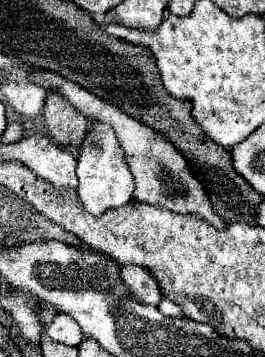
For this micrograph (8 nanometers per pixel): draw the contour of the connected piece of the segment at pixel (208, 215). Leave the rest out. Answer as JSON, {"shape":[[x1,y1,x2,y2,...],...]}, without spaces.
{"shape":[[41,71,37,75,33,75,33,79,37,83,43,83,47,89,51,91,57,91,61,93,63,97,67,97,67,101,77,107,87,119,97,119,97,121,105,121,109,123,115,133,117,133,117,139,119,139,119,145,125,153,125,159,127,159,127,165,135,177,135,193,133,197,143,201,143,203,149,203,149,205,157,205,157,207,163,207,163,209,169,209,169,211,175,211,175,213,191,213,195,217,201,217,203,221,211,223,213,227,217,229,225,229,227,223,213,211,213,205,211,205,211,199,207,195,207,191,203,189,201,181,193,175,187,159,181,155,181,151,177,151,177,147,173,147,173,143,169,143,161,133,153,131,151,127,145,127,143,123,139,123,137,119,125,115,119,107,113,107,111,103,95,97,93,93,89,93,87,89,79,87,77,83,71,83,67,81,65,77,61,75,55,75,51,71]]}

